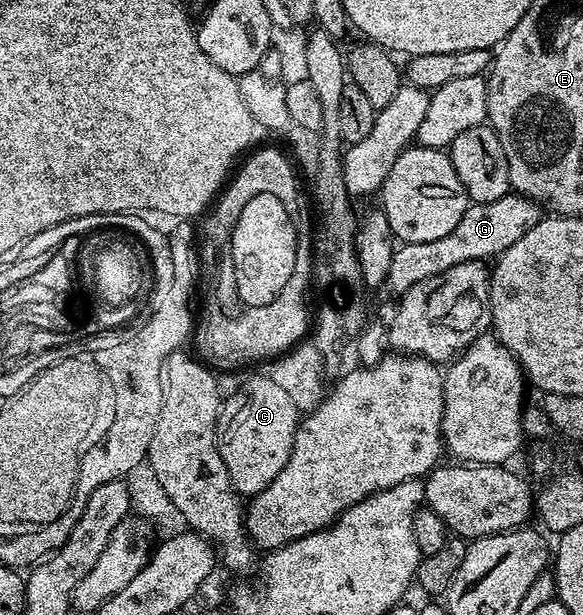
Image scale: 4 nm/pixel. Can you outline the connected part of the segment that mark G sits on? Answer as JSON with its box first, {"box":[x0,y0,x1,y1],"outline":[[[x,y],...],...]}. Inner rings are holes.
{"box":[386,191,544,295],"outline":[[[514,191],[506,193],[504,197],[493,203],[468,204],[465,215],[461,215],[461,223],[457,223],[457,227],[453,227],[453,231],[449,231],[449,235],[444,235],[441,239],[433,239],[433,243],[400,244],[392,255],[386,284],[392,285],[396,289],[396,294],[401,295],[405,290],[425,279],[440,277],[442,273],[449,271],[449,267],[457,267],[459,263],[466,261],[486,262],[487,257],[491,257],[490,259],[498,258],[500,253],[513,247],[513,243],[517,243],[517,239],[521,239],[521,235],[525,235],[525,231],[532,229],[538,221],[542,221],[544,216],[544,210],[538,201],[531,201],[528,197],[522,197]]]}

